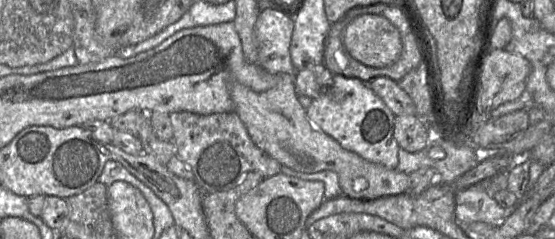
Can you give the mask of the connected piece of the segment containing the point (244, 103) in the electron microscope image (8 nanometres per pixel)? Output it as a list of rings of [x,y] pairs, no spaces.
[[[279,75],[278,84],[264,92],[255,92],[238,82],[229,82],[233,111],[237,113],[259,149],[282,166],[298,172],[335,172],[339,177],[342,194],[349,198],[373,200],[410,191],[410,175],[363,159],[344,149],[336,140],[315,127],[298,100],[294,75]]]

